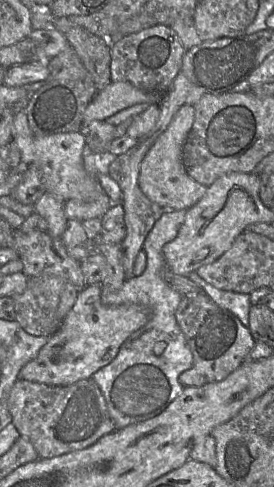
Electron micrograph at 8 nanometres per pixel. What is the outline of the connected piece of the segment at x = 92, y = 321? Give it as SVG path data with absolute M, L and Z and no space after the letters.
M96 283L79 291L73 307L64 318L58 331L40 349L37 357L25 364L20 370L20 380L52 386L67 386L88 379L116 357L121 345L132 333L148 323L151 317L148 308L139 304L105 305L101 301L102 290L102 284Z

